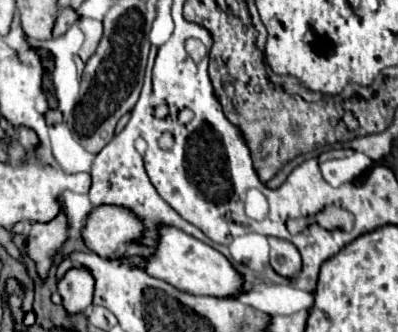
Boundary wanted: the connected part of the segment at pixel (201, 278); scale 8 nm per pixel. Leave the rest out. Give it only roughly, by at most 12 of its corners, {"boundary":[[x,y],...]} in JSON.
{"boundary":[[171,226],[147,272],[189,294],[235,298],[243,276]]}

